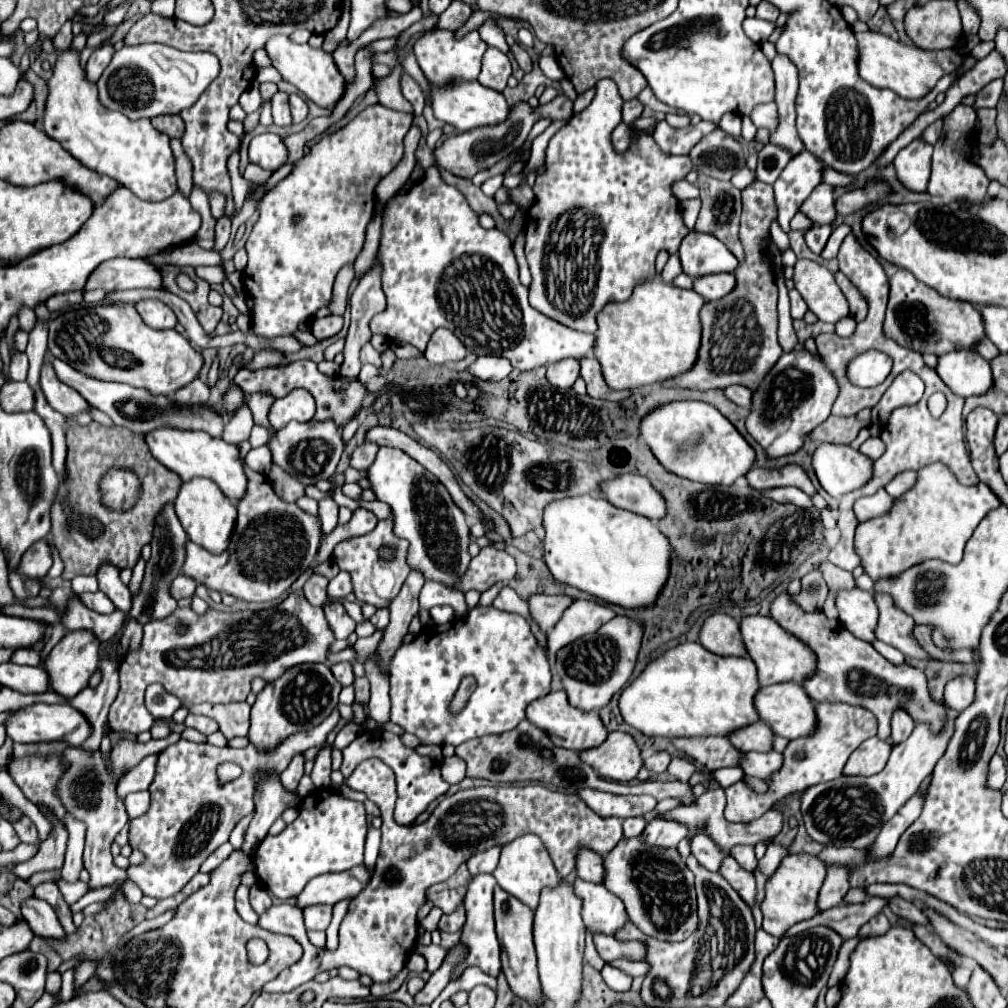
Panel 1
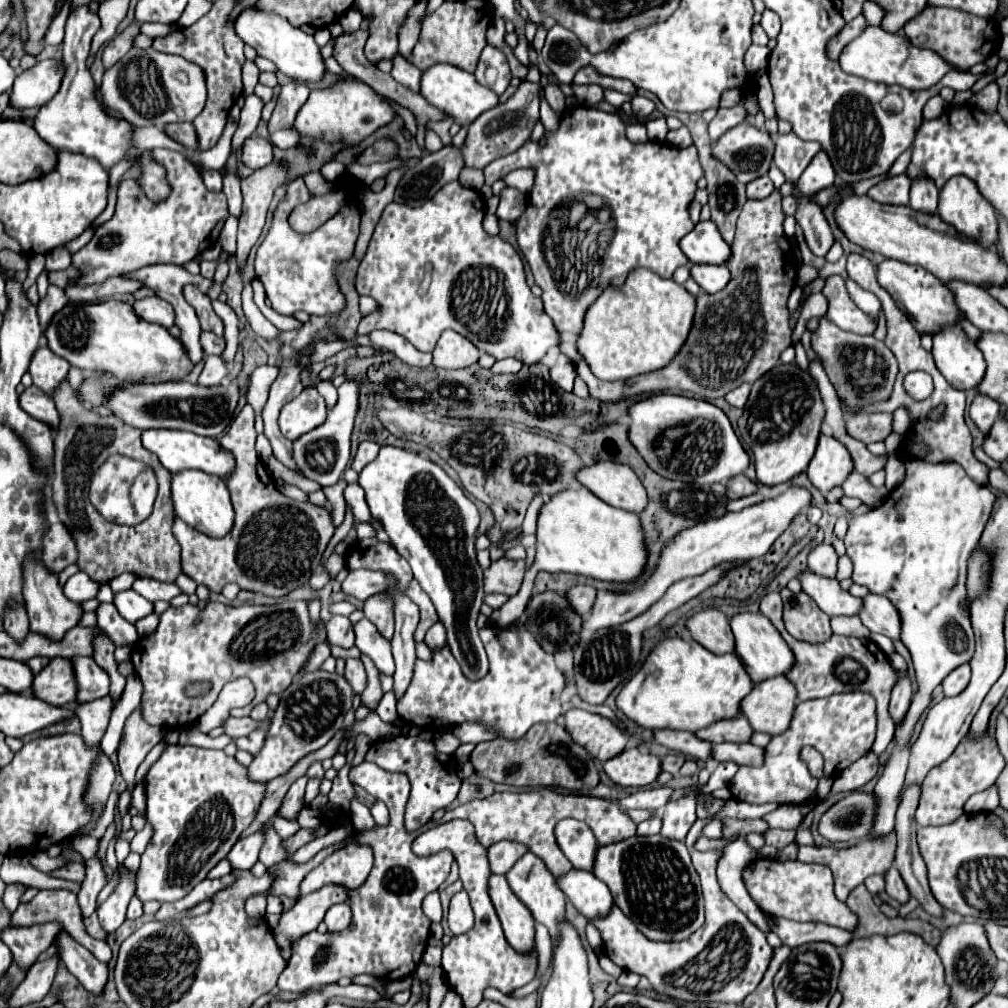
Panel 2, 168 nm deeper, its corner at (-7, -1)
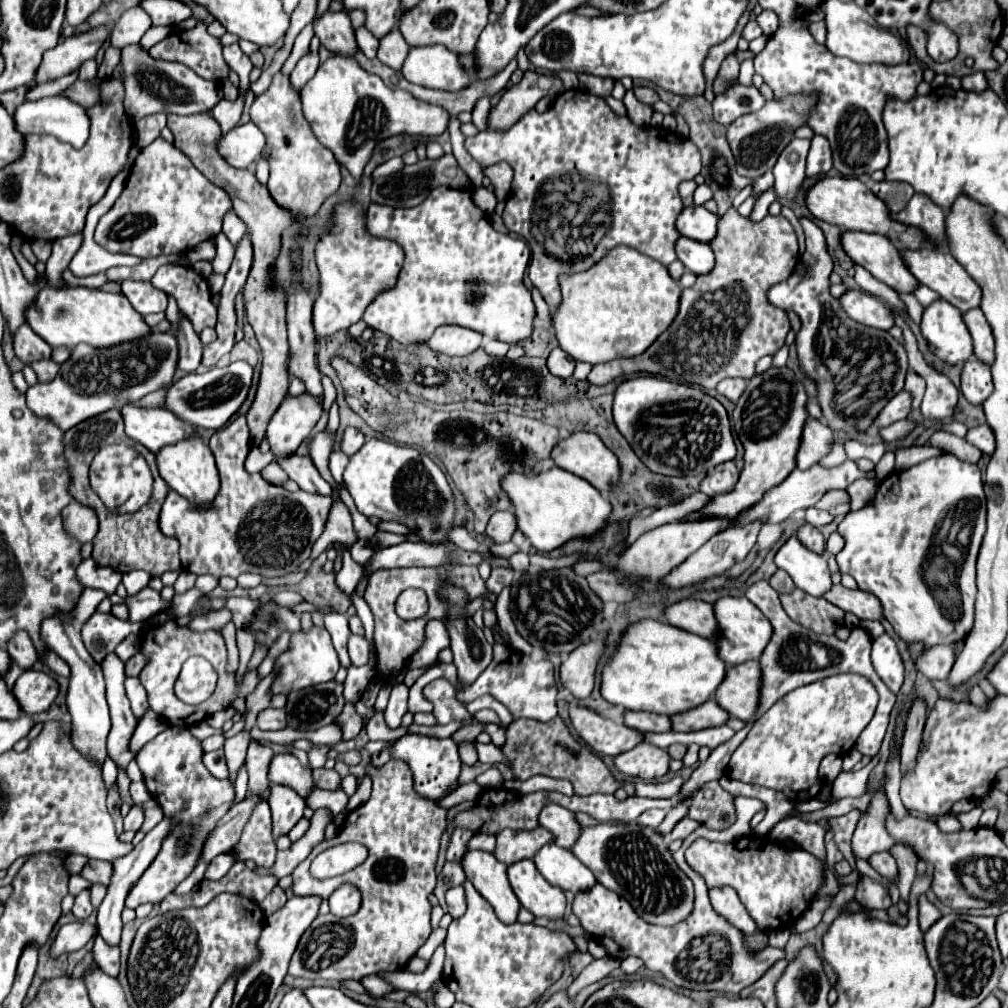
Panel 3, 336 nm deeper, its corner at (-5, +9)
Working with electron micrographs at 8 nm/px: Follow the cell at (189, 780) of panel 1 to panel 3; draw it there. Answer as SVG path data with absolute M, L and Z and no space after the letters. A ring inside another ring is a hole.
M171 726L157 734L139 750L137 764L151 798L163 808L165 818L171 820L171 828L161 842L157 858L131 888L125 904L127 908L137 908L143 902L157 904L169 896L199 864L207 836L235 802L233 782L219 780L205 768L201 740L197 740L185 726Z

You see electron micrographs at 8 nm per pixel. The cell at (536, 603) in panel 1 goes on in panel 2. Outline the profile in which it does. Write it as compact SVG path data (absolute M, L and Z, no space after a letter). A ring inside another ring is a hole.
M583 584L583 586L573 586L573 588L567 592L567 598L569 598L571 606L573 606L579 614L587 616L587 614L591 612L591 608L593 608L595 594L597 594L597 590L595 590L593 586L585 586L585 584Z

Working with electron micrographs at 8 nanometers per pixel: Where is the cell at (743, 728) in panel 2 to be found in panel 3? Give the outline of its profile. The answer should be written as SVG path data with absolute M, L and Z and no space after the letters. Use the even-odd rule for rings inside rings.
M715 698L711 702L705 702L705 706L699 706L697 710L687 710L687 714L675 714L671 716L673 730L677 732L693 732L693 730L705 730L723 726L729 720L729 712L717 706Z

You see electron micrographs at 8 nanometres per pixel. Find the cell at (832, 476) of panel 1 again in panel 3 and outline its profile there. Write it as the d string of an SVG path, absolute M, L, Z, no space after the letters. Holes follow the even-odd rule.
M809 418L805 422L801 450L797 452L797 468L807 470L815 464L819 464L821 458L825 458L833 448L833 432L829 426L821 424L815 418Z

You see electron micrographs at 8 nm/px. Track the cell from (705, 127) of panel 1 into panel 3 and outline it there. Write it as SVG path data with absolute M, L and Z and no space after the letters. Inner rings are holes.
M735 84L727 92L715 96L715 100L713 100L713 118L715 118L717 124L727 126L743 114L751 114L751 112L761 110L763 104L765 104L765 100L763 100L763 96L759 94L759 90L755 86Z

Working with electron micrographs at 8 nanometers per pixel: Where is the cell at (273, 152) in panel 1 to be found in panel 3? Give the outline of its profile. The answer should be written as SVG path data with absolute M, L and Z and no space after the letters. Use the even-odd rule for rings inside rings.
M253 122L235 126L229 134L221 136L219 140L221 156L237 168L247 168L249 164L259 160L263 148L265 134L261 134L261 130Z

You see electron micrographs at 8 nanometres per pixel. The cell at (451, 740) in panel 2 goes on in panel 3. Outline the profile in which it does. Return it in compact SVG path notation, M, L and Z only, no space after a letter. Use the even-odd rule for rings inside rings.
M467 726L467 728L459 728L459 730L451 736L451 740L455 740L457 744L461 742L461 738L463 738L463 742L465 742L465 740L473 742L473 740L477 738L477 734L479 734L479 732L483 732L483 730L481 730L481 726Z

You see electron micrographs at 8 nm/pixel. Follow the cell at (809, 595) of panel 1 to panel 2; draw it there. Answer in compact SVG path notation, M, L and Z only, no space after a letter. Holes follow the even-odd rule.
M783 588L781 598L783 622L793 638L809 644L821 644L833 636L829 616L821 608L817 608L817 604L805 592L793 594Z

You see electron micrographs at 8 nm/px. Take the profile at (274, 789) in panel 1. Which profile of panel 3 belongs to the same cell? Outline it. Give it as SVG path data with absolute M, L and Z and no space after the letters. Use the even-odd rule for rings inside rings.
M223 852L219 856L215 856L205 872L205 878L211 878L211 880L219 880L227 874L227 870L235 864L235 854L233 852Z

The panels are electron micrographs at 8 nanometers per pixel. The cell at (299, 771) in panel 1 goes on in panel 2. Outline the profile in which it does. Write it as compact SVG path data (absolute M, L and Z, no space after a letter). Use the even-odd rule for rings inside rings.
M301 776L301 778L297 778L293 784L291 784L291 788L289 788L289 792L285 794L285 800L283 800L283 804L281 804L281 808L279 808L279 816L283 816L283 818L287 818L287 820L297 820L297 816L299 816L299 812L301 812L301 808L305 808L305 804L303 804L303 796L305 796L305 784L307 784L307 776Z

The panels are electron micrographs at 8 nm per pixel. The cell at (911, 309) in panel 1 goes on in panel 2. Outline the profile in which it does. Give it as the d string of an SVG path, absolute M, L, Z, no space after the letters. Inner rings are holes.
M883 260L881 264L877 264L877 282L891 294L895 304L911 318L919 332L935 334L945 324L959 324L959 320L963 318L947 286L919 266L907 266L899 260Z

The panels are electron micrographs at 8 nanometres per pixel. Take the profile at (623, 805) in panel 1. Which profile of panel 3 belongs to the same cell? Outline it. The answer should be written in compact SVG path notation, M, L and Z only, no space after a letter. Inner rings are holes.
M675 776L665 782L643 782L639 780L635 784L635 796L645 796L645 798L675 798L677 790L681 788L683 778Z

